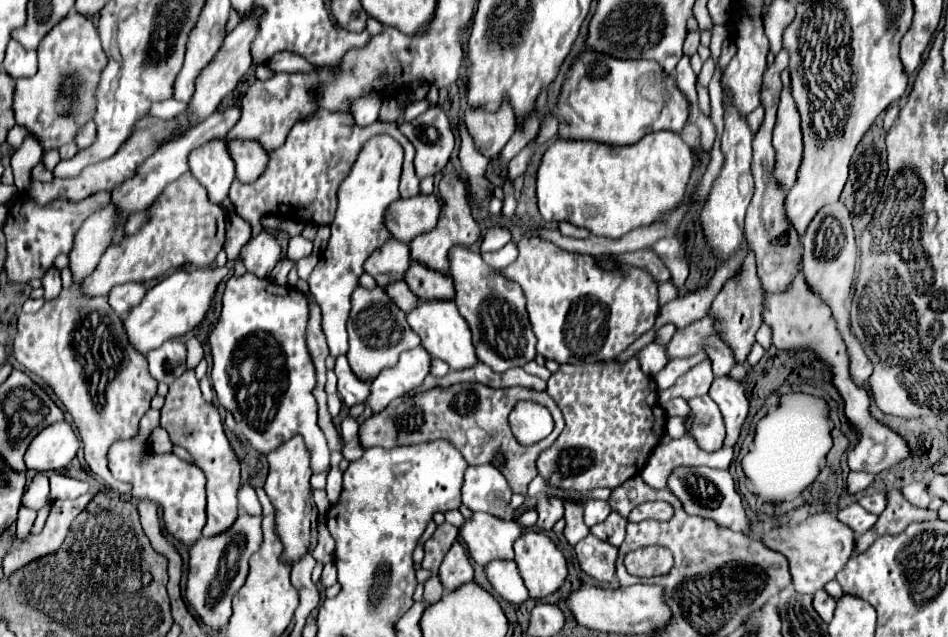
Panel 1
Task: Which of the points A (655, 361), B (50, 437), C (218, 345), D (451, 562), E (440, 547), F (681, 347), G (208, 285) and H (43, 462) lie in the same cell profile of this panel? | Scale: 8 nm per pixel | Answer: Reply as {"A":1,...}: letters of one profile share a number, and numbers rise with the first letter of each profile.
{"A":1,"B":2,"C":3,"D":4,"E":5,"F":6,"G":7,"H":2}

